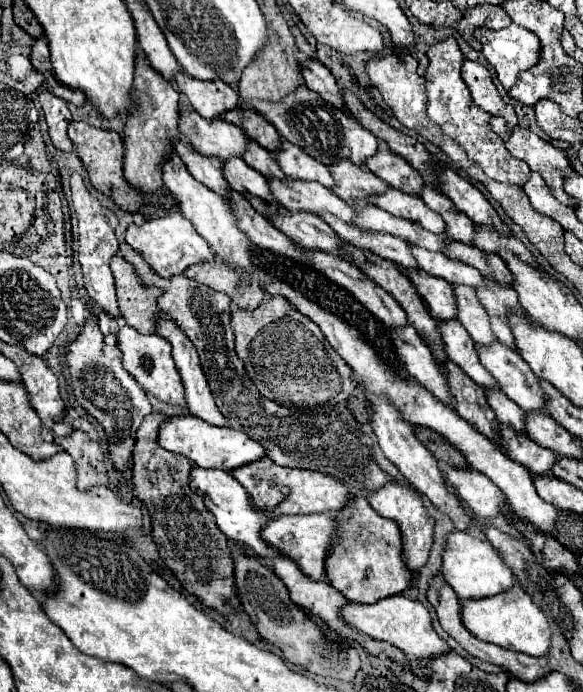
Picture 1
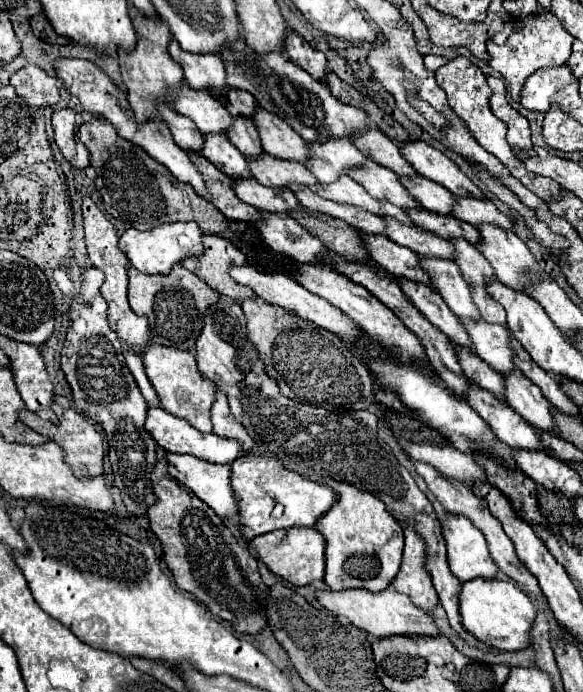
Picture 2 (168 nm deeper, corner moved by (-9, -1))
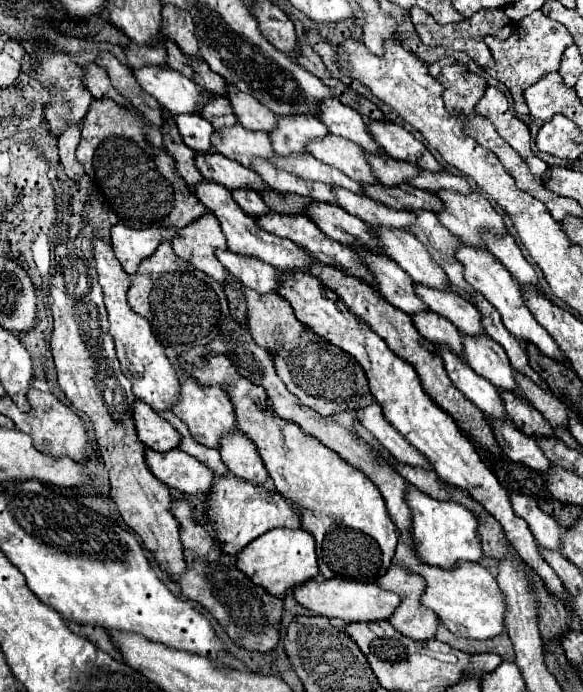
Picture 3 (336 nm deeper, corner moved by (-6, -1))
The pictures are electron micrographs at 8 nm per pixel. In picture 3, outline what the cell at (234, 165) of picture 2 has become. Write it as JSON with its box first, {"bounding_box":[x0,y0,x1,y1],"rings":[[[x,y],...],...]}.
{"bounding_box":[176,115,216,153],"rings":[[[178,115],[176,125],[184,143],[188,143],[188,147],[192,147],[196,153],[216,153],[212,143],[214,127],[202,115]]]}

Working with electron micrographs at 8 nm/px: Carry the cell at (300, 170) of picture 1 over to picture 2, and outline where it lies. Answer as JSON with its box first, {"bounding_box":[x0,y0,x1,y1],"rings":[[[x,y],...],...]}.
{"bounding_box":[253,107,309,163],"rings":[[[259,107],[253,123],[259,131],[263,149],[269,155],[273,155],[277,159],[299,161],[299,163],[305,163],[309,159],[307,143],[287,123],[283,123],[283,119],[279,119],[277,115],[271,115],[269,111],[263,111]]]}

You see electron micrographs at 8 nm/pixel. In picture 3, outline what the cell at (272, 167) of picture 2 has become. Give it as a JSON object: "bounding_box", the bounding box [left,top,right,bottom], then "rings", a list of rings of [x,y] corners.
{"bounding_box":[216,127,278,167],"rings":[[[232,127],[232,131],[224,131],[224,135],[216,131],[216,151],[244,167],[252,167],[254,157],[262,157],[266,161],[278,157],[268,135],[260,135],[260,131],[244,131],[244,127]]]}

